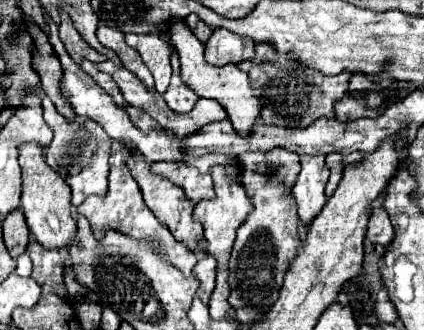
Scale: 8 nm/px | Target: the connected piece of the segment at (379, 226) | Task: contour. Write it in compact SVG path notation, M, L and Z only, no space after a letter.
M378 197L378 201L374 203L372 211L370 211L370 221L368 221L368 231L366 231L366 239L372 243L380 243L384 247L388 247L394 239L394 227L388 219L388 215L382 209L382 201L384 197Z

